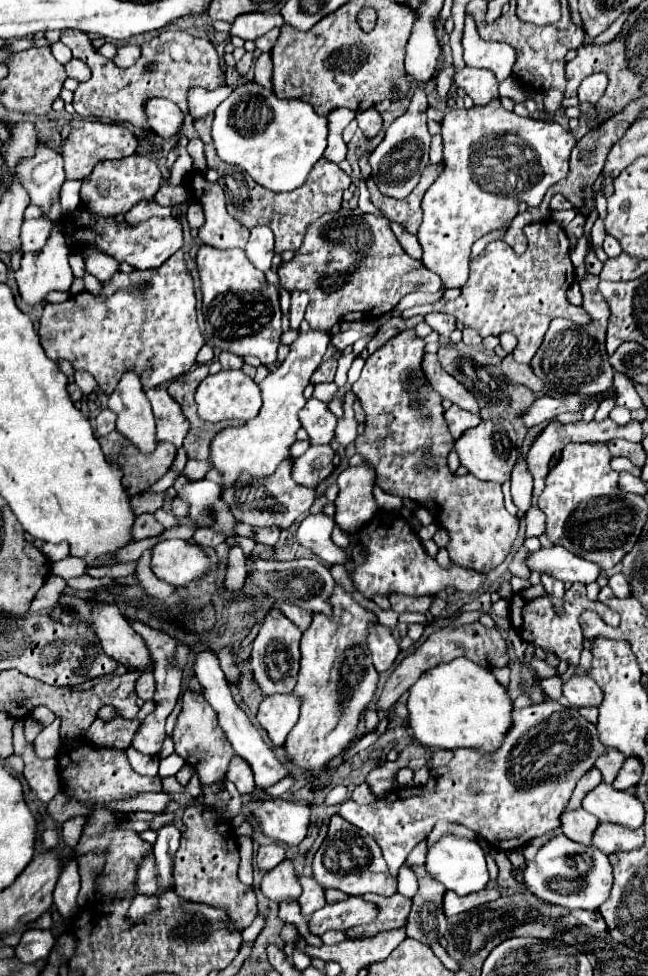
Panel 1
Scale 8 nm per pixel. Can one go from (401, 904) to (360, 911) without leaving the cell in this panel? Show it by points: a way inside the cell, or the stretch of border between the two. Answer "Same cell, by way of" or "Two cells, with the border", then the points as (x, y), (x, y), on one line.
Two cells, with the border (343, 935), (350, 928), (373, 922), (375, 917), (379, 915), (379, 909), (371, 902), (364, 900), (364, 897)

